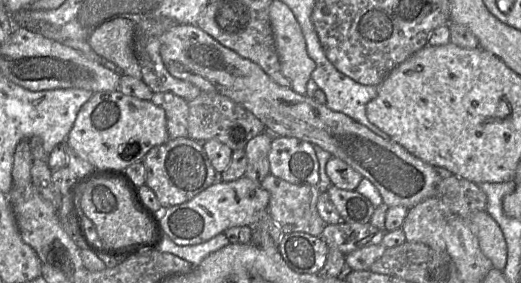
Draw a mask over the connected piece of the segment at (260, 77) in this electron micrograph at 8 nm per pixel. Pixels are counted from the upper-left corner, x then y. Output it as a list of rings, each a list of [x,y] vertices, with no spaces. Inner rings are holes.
[[[176,24],[161,36],[160,41],[161,58],[172,76],[192,83],[201,92],[215,92],[230,98],[252,112],[273,136],[294,137],[308,141],[329,152],[333,157],[343,160],[375,185],[383,203],[388,207],[404,206],[410,209],[416,206],[432,196],[441,180],[434,166],[412,155],[398,143],[384,140],[349,116],[332,111],[307,95],[294,92],[291,87],[277,84],[256,63],[224,47],[196,24]]]

